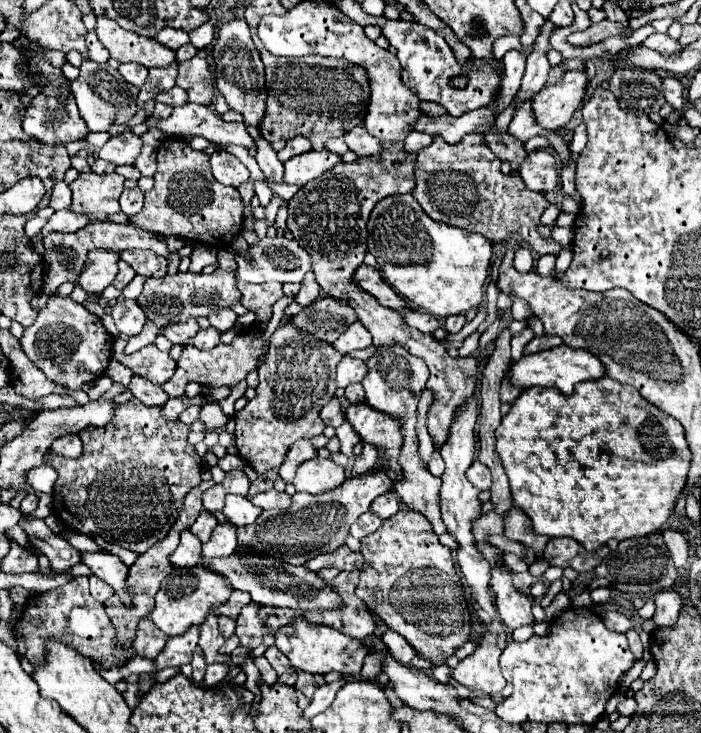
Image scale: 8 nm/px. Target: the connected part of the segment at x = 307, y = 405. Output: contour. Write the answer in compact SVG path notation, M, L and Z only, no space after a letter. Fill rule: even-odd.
M289 321L279 327L269 343L267 359L259 367L257 397L235 413L235 445L239 455L257 471L257 481L249 495L267 491L279 475L279 467L289 447L299 439L311 439L325 429L319 411L333 399L337 389L335 369L343 359L329 343L303 333Z

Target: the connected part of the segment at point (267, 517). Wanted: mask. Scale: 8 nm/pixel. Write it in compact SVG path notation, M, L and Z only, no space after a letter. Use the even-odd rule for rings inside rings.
M367 403L349 405L351 419L347 419L353 429L359 433L359 437L377 449L377 463L375 469L371 469L365 475L357 475L347 479L337 489L331 489L323 495L309 495L309 493L295 493L291 497L291 507L285 511L263 511L255 523L239 527L239 543L237 549L249 547L257 553L277 555L281 561L289 561L293 565L305 565L305 561L313 559L317 553L329 553L335 551L345 543L345 537L349 535L349 527L355 523L359 515L369 511L369 505L375 497L395 491L395 485L403 481L403 469L399 467L399 451L403 447L401 437L401 425L391 415L383 415L381 411L375 411L373 407L367 407Z

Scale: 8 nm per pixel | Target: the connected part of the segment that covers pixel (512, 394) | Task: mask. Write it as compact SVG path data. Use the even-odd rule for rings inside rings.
M509 375L503 379L503 385L501 385L501 403L513 403L519 395L521 395L521 387L515 387L513 383L511 383L511 379L509 379Z

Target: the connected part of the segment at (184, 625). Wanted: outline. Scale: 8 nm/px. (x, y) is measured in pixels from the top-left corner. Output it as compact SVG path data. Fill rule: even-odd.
M193 567L193 569L175 569L171 575L167 575L161 583L159 593L155 595L155 607L151 613L151 621L161 629L167 637L183 635L191 625L201 625L209 613L211 607L219 607L227 601L231 593L231 585L217 573Z

